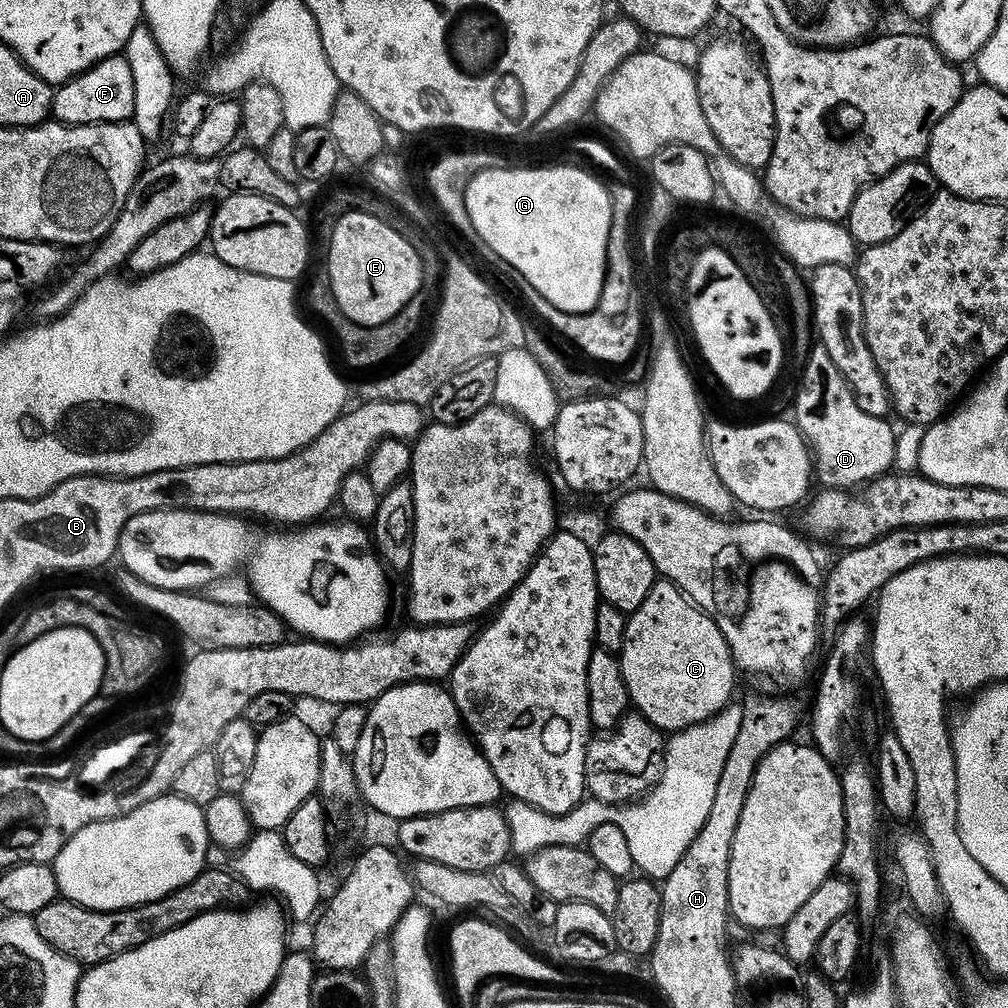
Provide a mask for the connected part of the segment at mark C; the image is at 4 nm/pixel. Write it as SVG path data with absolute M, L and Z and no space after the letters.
M657 579L650 594L646 594L646 602L642 602L642 606L638 606L638 610L628 616L626 638L618 655L631 707L665 734L680 732L710 719L727 708L733 699L732 687L736 684L738 669L726 638L714 621L701 608L696 607L671 580Z

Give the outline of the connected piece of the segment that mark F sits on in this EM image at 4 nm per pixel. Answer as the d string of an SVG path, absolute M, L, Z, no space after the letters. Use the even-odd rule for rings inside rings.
M107 56L93 68L87 68L73 80L67 80L52 93L52 116L61 124L113 124L119 120L131 121L136 109L134 74L130 72L127 56Z

